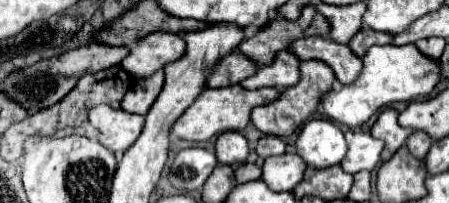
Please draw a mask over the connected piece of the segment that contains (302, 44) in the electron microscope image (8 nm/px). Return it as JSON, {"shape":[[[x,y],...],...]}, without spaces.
{"shape":[[[309,36],[299,38],[289,44],[289,52],[299,60],[321,60],[335,72],[335,78],[341,84],[353,82],[361,72],[361,60],[351,54],[347,44],[333,42],[327,36]]]}

